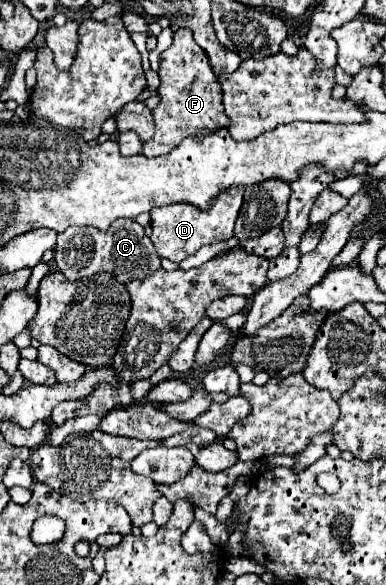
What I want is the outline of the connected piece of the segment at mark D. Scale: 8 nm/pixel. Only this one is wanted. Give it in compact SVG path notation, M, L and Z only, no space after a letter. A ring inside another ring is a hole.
M231 189L227 193L221 193L211 205L209 211L193 209L193 205L165 205L151 211L151 241L157 249L157 253L165 259L171 259L175 263L183 261L185 257L193 255L199 247L229 241L233 237L233 225L239 215L243 203L243 189Z

